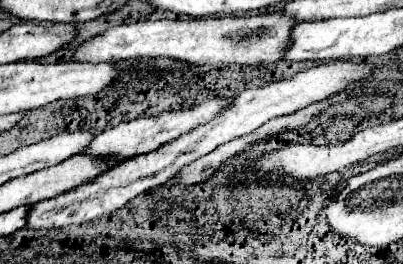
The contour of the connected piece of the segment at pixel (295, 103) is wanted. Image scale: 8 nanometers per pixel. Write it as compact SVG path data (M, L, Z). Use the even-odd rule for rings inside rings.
M335 61L335 63L323 63L323 65L313 65L305 71L299 71L297 75L293 75L291 79L281 79L281 81L273 81L267 83L265 87L253 87L253 89L245 89L243 93L239 93L233 101L233 105L223 111L219 117L215 117L213 121L199 125L197 129L193 129L191 133L181 135L179 139L161 145L157 151L145 153L145 155L137 155L113 169L109 169L109 173L103 173L97 177L97 181L91 181L87 185L81 185L77 189L73 189L71 193L63 193L61 197L55 199L47 199L41 201L37 205L31 207L29 213L29 221L27 227L33 229L51 229L51 227L67 227L67 225L81 225L85 221L103 217L103 215L111 215L115 211L119 211L125 203L129 203L131 199L135 199L137 195L163 185L165 181L169 181L183 165L211 153L215 147L241 137L245 133L255 131L257 127L261 127L265 121L273 119L273 117L281 117L281 115L289 115L295 113L311 103L323 101L339 91L343 91L349 83L355 81L365 81L371 77L371 73L375 71L375 65L371 63L355 63L355 61Z

